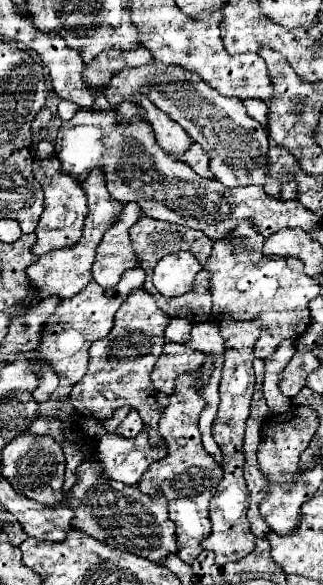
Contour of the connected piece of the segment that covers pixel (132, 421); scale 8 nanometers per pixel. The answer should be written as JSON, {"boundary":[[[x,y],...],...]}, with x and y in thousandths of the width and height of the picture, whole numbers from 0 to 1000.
{"boundary":[[[406,703],[387,713],[387,720],[375,723],[375,733],[362,733],[362,744],[375,744],[375,747],[424,747],[437,740],[437,733],[443,733],[443,720],[437,720],[430,706]]]}

